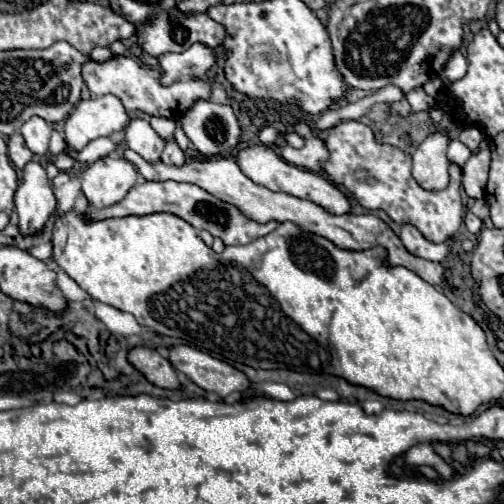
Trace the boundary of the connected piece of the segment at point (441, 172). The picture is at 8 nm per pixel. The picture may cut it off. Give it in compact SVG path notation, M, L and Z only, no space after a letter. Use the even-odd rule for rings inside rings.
M444 129L430 133L412 155L412 177L430 191L440 191L448 185L448 135Z

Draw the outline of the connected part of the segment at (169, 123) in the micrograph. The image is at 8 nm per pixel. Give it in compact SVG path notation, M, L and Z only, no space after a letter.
M148 117L154 131L164 139L174 139L174 121L166 117Z

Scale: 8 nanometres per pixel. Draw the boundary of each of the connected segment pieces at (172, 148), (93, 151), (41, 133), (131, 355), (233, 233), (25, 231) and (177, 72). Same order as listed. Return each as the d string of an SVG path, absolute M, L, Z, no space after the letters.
M166 141L166 143L164 143L162 161L164 161L164 163L172 163L172 165L178 165L178 167L180 167L180 163L186 163L184 151L178 147L178 143L176 143L176 141Z
M100 137L100 139L94 139L90 141L82 151L76 151L72 147L64 147L64 153L70 155L74 161L82 161L82 163L94 163L106 155L110 155L112 151L116 149L116 143L112 143L110 139L106 137Z
M34 115L20 127L20 133L22 133L28 149L34 155L46 155L48 153L48 141L50 141L50 133L52 133L52 127L48 121Z
M134 347L128 351L128 361L156 387L164 387L164 389L180 387L174 367L168 363L168 359L158 355L154 349Z
M140 181L136 183L128 195L104 209L90 209L92 219L108 219L108 217L124 217L124 215L150 215L150 213L174 213L188 221L194 229L206 229L214 237L220 237L224 245L244 245L250 243L262 235L268 235L278 227L276 221L268 223L258 223L254 219L248 219L236 205L224 203L204 191L202 187L194 183L176 183L176 181Z
M28 163L24 167L24 181L20 183L14 205L18 213L18 229L22 235L36 235L42 231L50 213L54 211L56 199L52 183L40 163Z
M194 43L182 53L166 53L160 57L160 67L164 71L164 83L174 83L176 79L202 77L214 63L216 53L212 47Z

